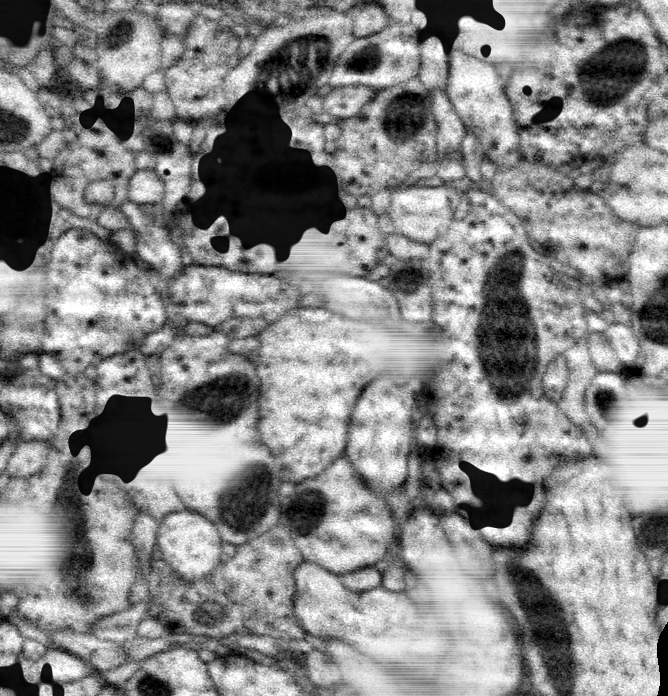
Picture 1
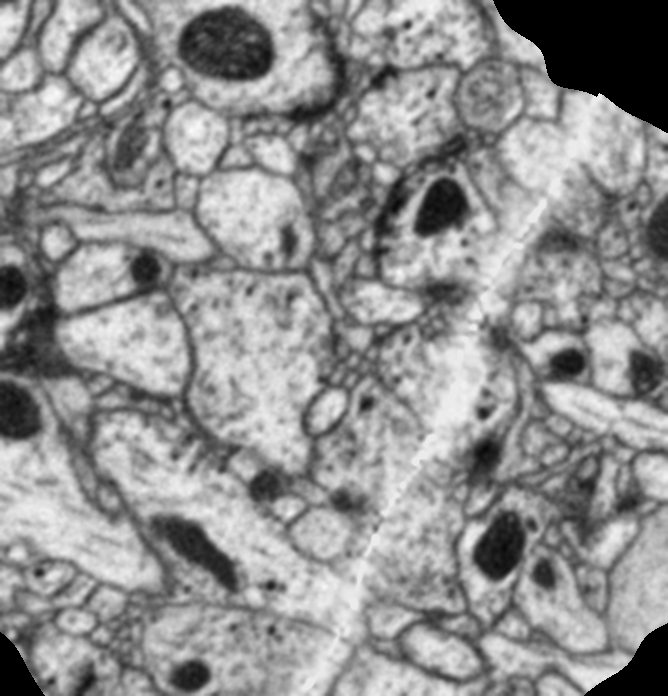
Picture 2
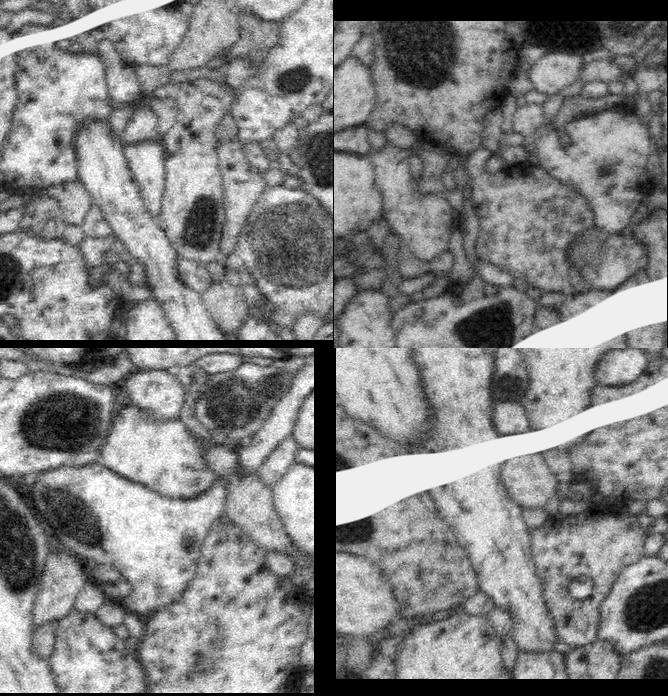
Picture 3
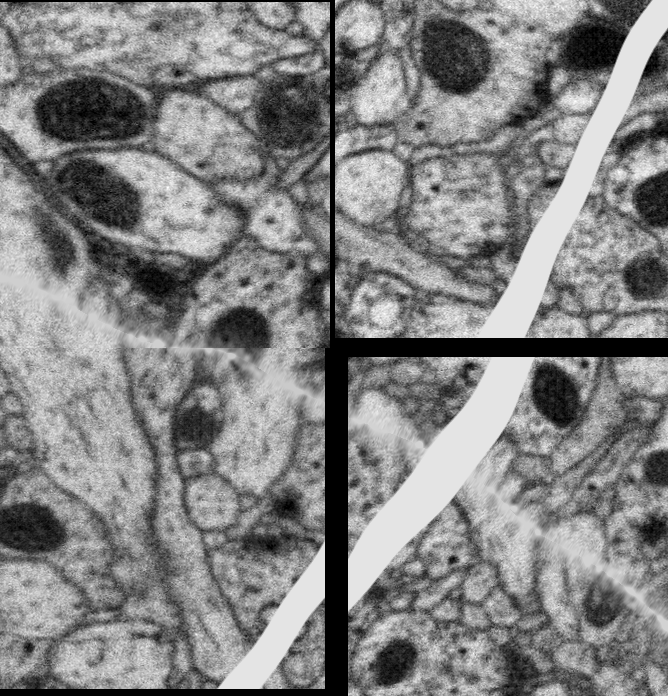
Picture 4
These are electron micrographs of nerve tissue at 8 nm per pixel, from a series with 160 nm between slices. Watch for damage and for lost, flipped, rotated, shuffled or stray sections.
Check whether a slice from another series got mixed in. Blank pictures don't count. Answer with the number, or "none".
none

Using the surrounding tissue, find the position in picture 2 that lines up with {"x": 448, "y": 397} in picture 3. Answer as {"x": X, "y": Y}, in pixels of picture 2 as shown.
{"x": 222, "y": 533}

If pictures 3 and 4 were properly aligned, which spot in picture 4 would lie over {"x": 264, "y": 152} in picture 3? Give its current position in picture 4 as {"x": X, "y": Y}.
{"x": 644, "y": 532}

